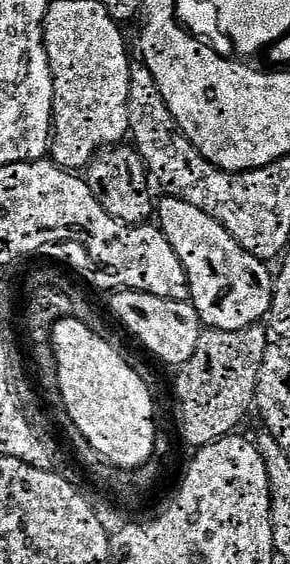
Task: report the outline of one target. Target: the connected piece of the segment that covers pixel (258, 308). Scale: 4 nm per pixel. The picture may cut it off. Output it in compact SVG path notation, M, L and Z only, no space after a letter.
M161 195L154 208L154 216L160 219L160 228L172 247L172 252L177 256L178 264L185 268L188 275L190 303L196 308L200 316L200 323L205 329L217 328L218 330L242 330L259 325L260 320L272 310L272 294L274 291L273 273L268 273L268 264L250 254L217 220L210 218L198 206L190 206L190 202L179 200L177 196Z

